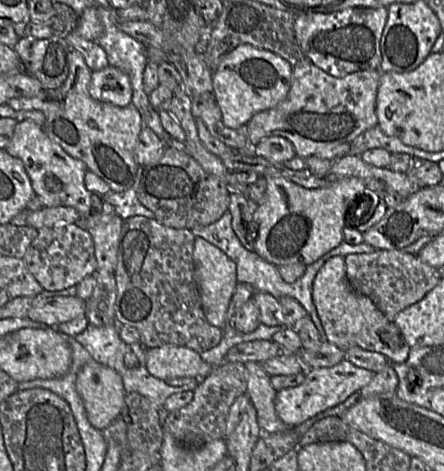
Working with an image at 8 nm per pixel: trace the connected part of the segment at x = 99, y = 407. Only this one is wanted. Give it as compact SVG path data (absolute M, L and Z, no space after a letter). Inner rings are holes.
M85 365L77 375L76 391L94 428L102 431L120 417L127 393L121 375L114 369Z

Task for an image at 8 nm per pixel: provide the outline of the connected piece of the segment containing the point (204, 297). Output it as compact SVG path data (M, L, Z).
M201 237L194 242L193 260L195 279L199 289L203 312L207 321L223 331L226 313L237 285L236 264L222 250Z

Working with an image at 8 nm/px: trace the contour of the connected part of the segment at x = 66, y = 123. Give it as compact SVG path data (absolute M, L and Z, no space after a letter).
M71 49L68 53L68 75L58 88L44 89L35 97L13 98L7 105L15 111L41 111L45 116L44 131L49 138L70 156L83 161L87 170L108 184L110 191L119 193L132 186L139 167L135 161L134 148L143 127L142 118L138 109L132 104L119 107L91 98L88 91L91 72L81 53Z

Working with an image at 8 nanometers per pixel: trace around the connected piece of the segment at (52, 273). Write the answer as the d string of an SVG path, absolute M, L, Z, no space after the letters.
M76 223L38 230L22 259L43 290L61 291L77 286L97 271L95 248L90 233Z

